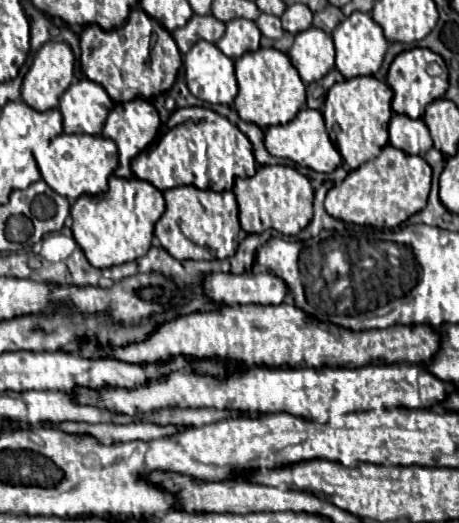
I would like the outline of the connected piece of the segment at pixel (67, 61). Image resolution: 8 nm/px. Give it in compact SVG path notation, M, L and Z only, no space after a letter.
M49 41L45 43L35 59L31 69L27 71L23 85L21 85L21 99L35 111L49 111L49 109L57 109L59 107L59 97L67 91L67 87L71 85L73 79L73 51L67 43L57 43L57 41Z

